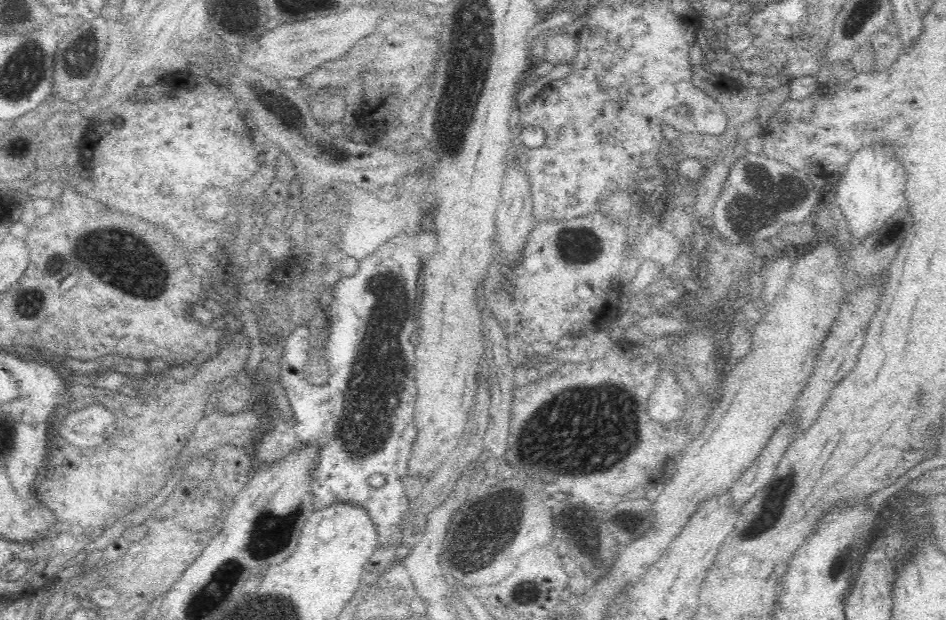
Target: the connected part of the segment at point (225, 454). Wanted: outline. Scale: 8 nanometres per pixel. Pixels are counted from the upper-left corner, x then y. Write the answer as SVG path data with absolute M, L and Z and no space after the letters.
M222 442L211 457L213 458L211 474L229 502L249 482L254 470L253 457L242 446L227 442Z

